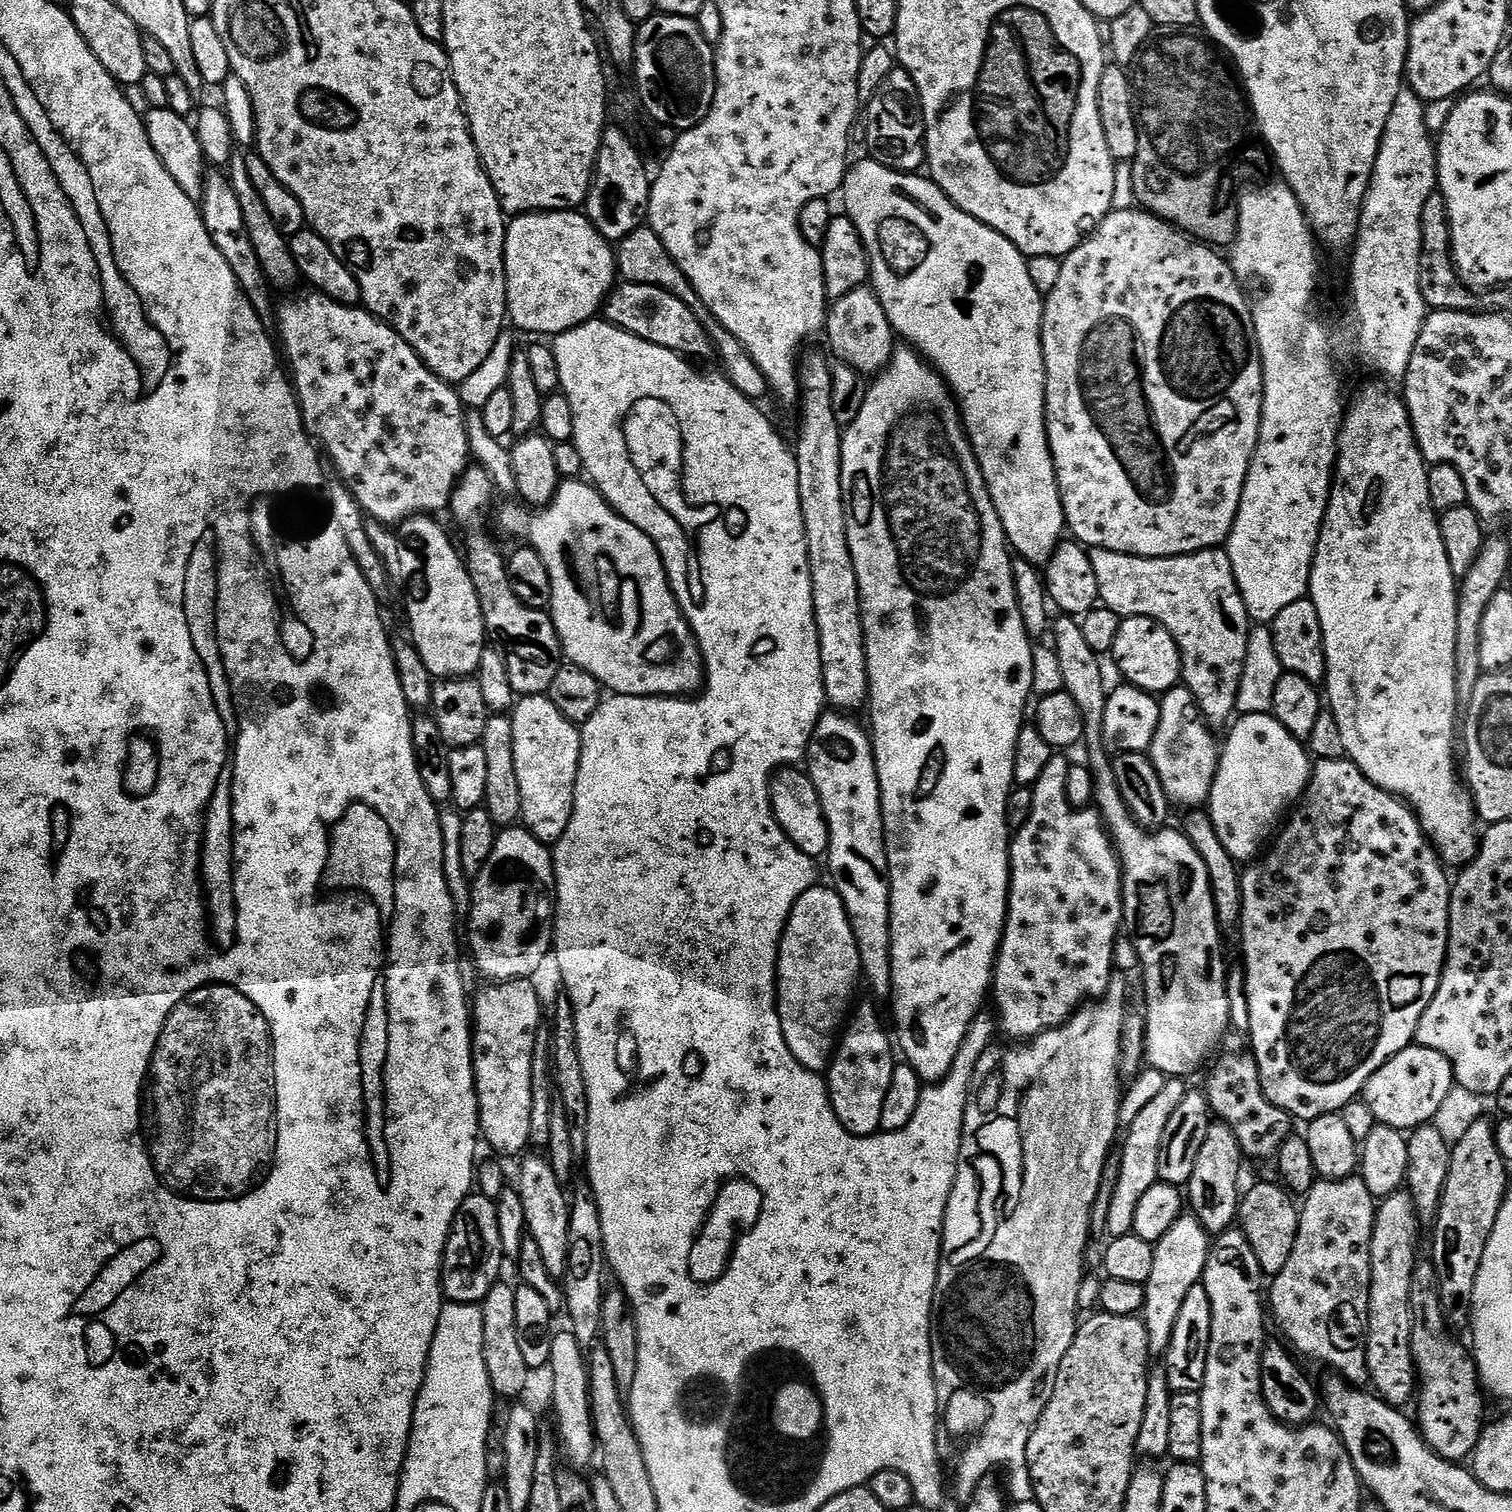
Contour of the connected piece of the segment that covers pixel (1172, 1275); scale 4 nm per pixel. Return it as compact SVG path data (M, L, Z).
M1182 1214L1153 1247L1154 1264L1150 1266L1150 1276L1144 1285L1142 1309L1142 1319L1148 1335L1148 1350L1153 1357L1160 1358L1167 1353L1170 1338L1174 1334L1174 1322L1178 1322L1178 1310L1182 1310L1186 1294L1190 1294L1195 1284L1201 1283L1204 1267L1210 1258L1208 1240L1210 1233L1197 1222L1195 1216Z

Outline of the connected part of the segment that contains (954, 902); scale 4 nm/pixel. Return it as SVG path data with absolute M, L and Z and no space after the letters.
M900 346L893 351L888 365L884 371L877 372L868 393L863 393L856 409L856 415L846 424L840 437L840 481L844 491L844 517L846 518L846 538L850 554L852 555L852 566L856 571L856 582L860 587L860 620L864 624L864 653L868 659L868 698L866 701L866 712L872 715L872 728L870 727L870 739L872 741L872 756L876 760L876 774L880 783L880 813L884 819L884 849L888 852L888 901L890 902L890 934L892 935L892 1012L896 1015L896 1036L898 1048L904 1051L903 1059L920 1076L921 1081L935 1082L941 1080L948 1072L950 1065L960 1047L962 1038L968 1032L976 1013L981 1011L984 994L987 995L991 983L991 971L994 967L994 959L1000 947L1000 934L1004 930L1004 918L1008 909L1008 849L1010 847L1010 825L1008 823L1008 805L1010 793L1014 788L1014 773L1016 771L1016 741L1019 739L1020 730L1025 723L1024 703L1032 696L1032 650L1033 641L1025 630L1022 616L1019 614L1018 600L1015 596L1015 582L1012 577L1012 561L1008 537L1004 534L1004 527L998 518L998 510L994 510L994 502L988 493L988 487L984 481L982 470L976 461L976 455L972 452L972 446L968 443L968 434L964 430L964 422L960 419L959 407L948 387L944 383L944 377L920 355L919 352L908 346Z

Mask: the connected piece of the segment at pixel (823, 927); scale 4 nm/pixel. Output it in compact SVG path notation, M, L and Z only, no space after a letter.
M831 886L806 890L794 902L780 939L780 955L776 958L776 1015L780 1018L788 1053L809 1072L820 1074L827 1069L838 1036L832 1027L845 1019L844 1011L856 992L856 979L859 981L861 976L860 955L842 898Z

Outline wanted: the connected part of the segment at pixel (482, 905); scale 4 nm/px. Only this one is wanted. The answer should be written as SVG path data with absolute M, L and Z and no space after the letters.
M508 826L497 835L494 850L486 858L486 866L471 881L471 908L468 919L468 944L476 959L476 968L488 982L532 978L540 968L544 955L554 944L554 896L556 875L552 869L552 852L523 826Z

